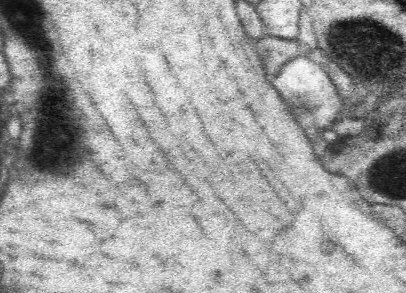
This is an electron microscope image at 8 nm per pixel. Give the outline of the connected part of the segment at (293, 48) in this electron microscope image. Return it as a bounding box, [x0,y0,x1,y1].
[254,35,302,84]

